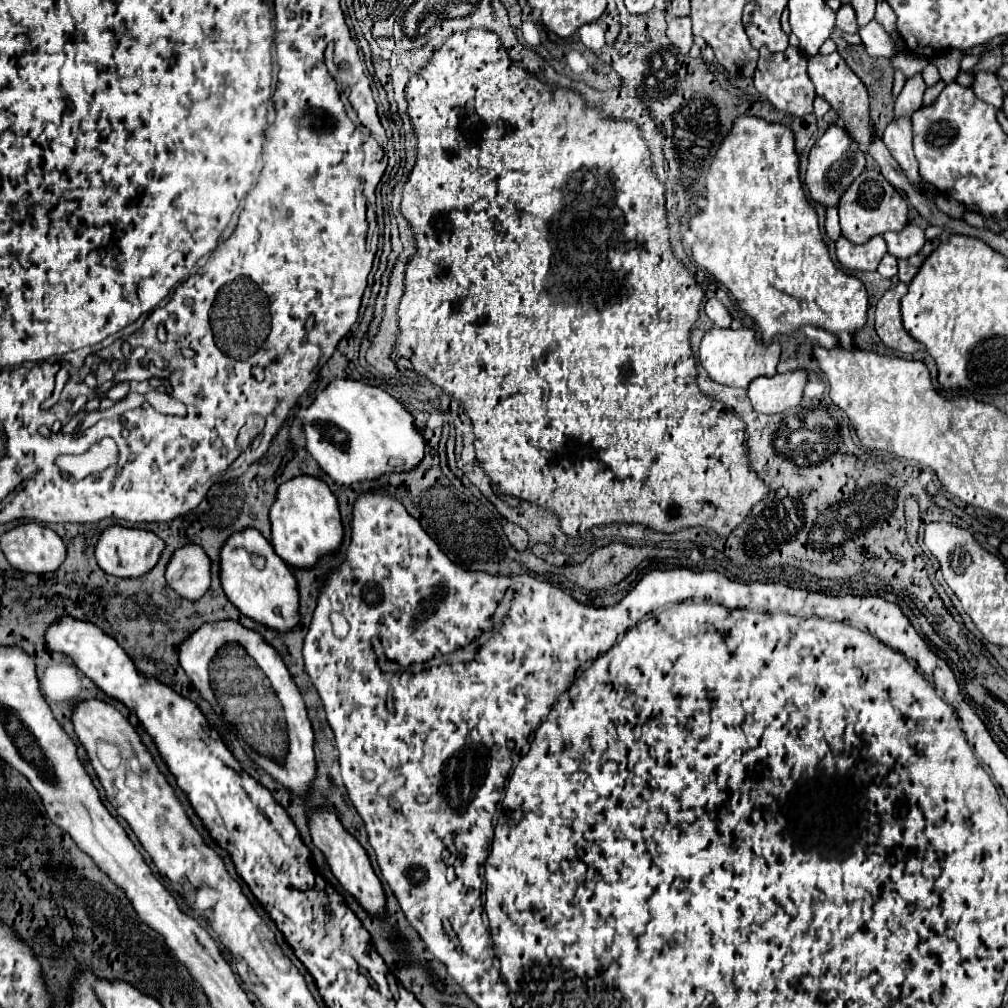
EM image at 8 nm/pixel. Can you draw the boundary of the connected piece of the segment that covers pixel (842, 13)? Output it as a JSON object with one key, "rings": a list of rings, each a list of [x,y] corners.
{"rings":[[[841,5],[837,11],[837,29],[845,33],[857,33],[857,21],[855,21],[855,11],[851,5]]]}

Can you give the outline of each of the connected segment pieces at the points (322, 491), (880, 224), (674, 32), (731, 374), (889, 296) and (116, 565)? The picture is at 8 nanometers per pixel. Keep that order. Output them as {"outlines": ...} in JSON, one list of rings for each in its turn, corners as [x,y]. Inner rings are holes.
{"outlines":[[[[295,477],[279,487],[279,497],[271,507],[271,545],[275,553],[293,569],[313,569],[319,559],[335,555],[343,543],[343,525],[327,483],[315,477]]],[[[865,169],[841,197],[839,221],[841,235],[847,237],[851,243],[861,245],[863,241],[869,241],[875,235],[883,235],[887,231],[901,231],[907,223],[907,203],[879,171]]],[[[675,17],[667,21],[667,37],[673,45],[679,47],[683,55],[689,53],[693,45],[693,33],[691,33],[691,19],[689,17]]],[[[715,327],[709,333],[705,333],[701,347],[699,347],[701,365],[713,381],[731,385],[731,387],[743,387],[743,389],[747,389],[755,377],[775,375],[775,367],[779,363],[779,353],[781,353],[781,347],[777,341],[763,343],[755,337],[753,329],[733,331],[733,329],[717,329]]],[[[897,283],[879,299],[875,309],[875,329],[887,347],[911,355],[919,349],[919,343],[905,331],[901,323],[901,297],[905,293],[907,293],[907,285]]],[[[113,525],[101,533],[99,543],[95,547],[95,557],[97,557],[99,567],[105,573],[121,577],[121,579],[133,579],[133,577],[137,579],[137,577],[149,573],[157,565],[163,549],[165,549],[165,541],[151,531],[127,529],[127,527]]]]}

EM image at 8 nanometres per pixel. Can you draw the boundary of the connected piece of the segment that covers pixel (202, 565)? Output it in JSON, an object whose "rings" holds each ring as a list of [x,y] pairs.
{"rings":[[[185,545],[173,553],[165,577],[183,599],[199,601],[211,587],[211,561],[199,545]]]}

